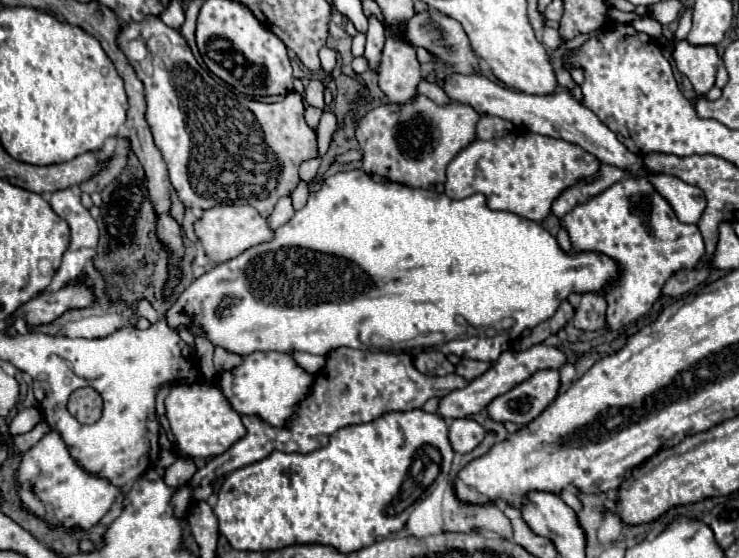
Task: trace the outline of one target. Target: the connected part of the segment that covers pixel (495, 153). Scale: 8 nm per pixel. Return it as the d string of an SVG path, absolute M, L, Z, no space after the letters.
M516 129L506 137L490 141L474 141L462 149L446 171L446 195L464 199L472 193L484 193L486 203L494 211L510 211L530 221L544 221L550 215L556 197L578 181L590 183L600 171L600 161L582 151L578 145Z

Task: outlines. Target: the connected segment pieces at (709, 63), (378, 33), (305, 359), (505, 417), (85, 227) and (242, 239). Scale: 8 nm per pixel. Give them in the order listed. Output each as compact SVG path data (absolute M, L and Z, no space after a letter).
M664 39L664 49L670 49L670 55L680 73L684 73L698 97L704 97L710 87L714 87L716 65L720 65L720 57L714 45L692 45L686 39Z
M368 17L368 33L366 33L366 53L364 57L370 63L370 69L374 69L374 63L378 63L378 55L382 53L382 43L384 43L384 25L376 17Z
M292 351L290 357L296 359L298 367L302 367L306 373L312 373L312 375L322 369L322 363L326 363L326 359L322 355L312 355L312 353L304 353L304 351Z
M544 369L534 373L524 383L516 385L508 393L496 397L488 405L490 419L502 423L512 421L516 425L526 425L536 419L548 403L554 401L560 389L560 373L554 369Z
M62 189L50 195L50 205L68 225L70 225L70 245L68 249L96 247L98 243L98 225L92 219L90 211L82 207L80 197L70 189Z
M216 205L212 209L206 209L202 213L202 217L196 219L194 233L196 233L198 241L202 243L206 257L216 265L230 261L232 257L238 257L242 251L272 239L268 221L264 217L260 217L258 211L254 211L254 207L250 207L250 205Z

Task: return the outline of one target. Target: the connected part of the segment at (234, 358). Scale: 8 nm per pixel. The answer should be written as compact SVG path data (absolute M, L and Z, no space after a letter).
M216 347L216 351L214 351L214 367L216 367L218 371L234 369L234 367L238 367L242 361L244 361L242 355L230 353L230 351L226 351L224 347Z

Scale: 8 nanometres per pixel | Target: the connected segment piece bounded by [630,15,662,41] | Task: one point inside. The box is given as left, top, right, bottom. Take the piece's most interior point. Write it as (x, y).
(650, 26)

